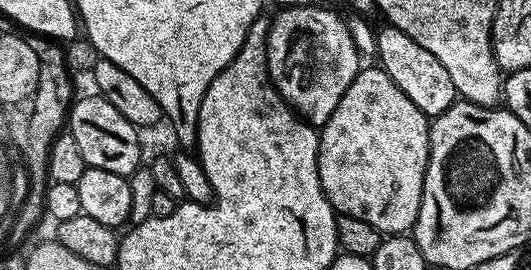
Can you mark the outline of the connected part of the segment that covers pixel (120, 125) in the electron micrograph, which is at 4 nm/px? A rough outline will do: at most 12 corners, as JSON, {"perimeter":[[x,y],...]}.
{"perimeter":[[99,95],[73,100],[67,132],[88,169],[131,178],[137,126]]}

